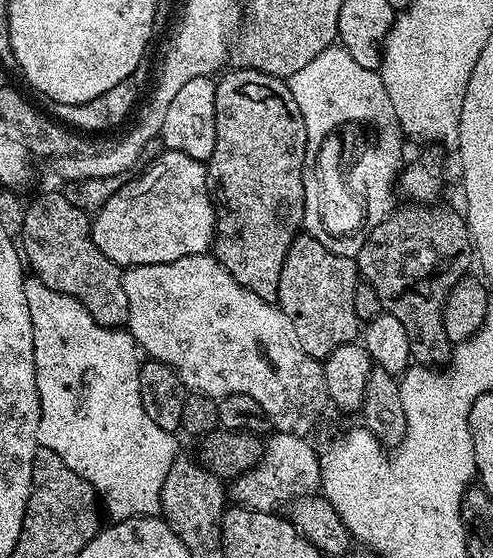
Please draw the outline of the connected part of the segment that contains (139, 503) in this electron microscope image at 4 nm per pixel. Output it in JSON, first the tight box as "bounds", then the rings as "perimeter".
{"bounds":[24,277,179,520],"perimeter":[[[36,277],[26,279],[24,297],[28,297],[28,313],[32,317],[36,387],[42,410],[39,444],[52,449],[72,473],[94,487],[105,514],[107,511],[111,520],[158,515],[162,509],[160,493],[164,489],[164,477],[168,477],[168,469],[172,469],[179,454],[178,443],[171,432],[160,429],[160,425],[144,413],[138,372],[140,351],[134,336],[126,329],[100,325],[84,305],[64,293],[56,293],[56,289],[48,289],[48,285]]]}

